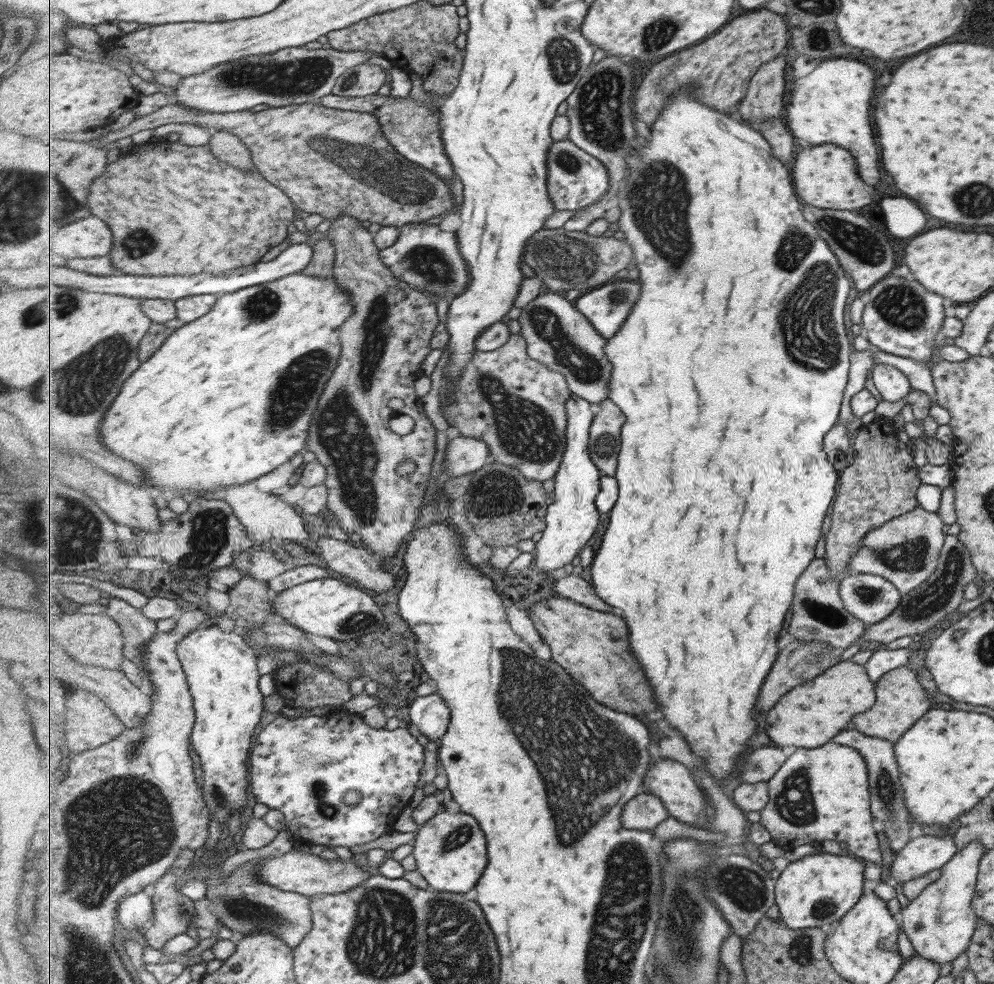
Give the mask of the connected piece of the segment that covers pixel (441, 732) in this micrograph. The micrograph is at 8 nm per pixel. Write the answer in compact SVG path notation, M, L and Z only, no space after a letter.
M439 693L417 697L408 714L410 725L418 728L429 740L438 740L439 748L452 719L451 709L441 697Z

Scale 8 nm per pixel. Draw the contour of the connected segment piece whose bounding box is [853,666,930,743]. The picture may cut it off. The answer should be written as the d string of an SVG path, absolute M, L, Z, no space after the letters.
M905 666L894 668L874 682L874 704L855 718L853 728L867 736L875 736L894 743L915 721L929 710L929 698L921 688L915 674Z

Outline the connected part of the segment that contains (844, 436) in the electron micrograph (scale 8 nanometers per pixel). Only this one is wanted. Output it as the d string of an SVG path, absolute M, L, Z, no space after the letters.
M833 426L822 441L822 452L826 456L826 460L840 472L845 466L850 466L854 461L854 450L851 443L851 436L846 431L846 427Z

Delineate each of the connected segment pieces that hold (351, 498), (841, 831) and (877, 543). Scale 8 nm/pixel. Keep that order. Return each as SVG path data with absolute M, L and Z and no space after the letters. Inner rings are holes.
M351 216L337 218L332 221L325 235L331 239L336 250L334 279L350 292L354 311L343 326L338 326L338 333L342 339L341 362L333 378L327 382L323 396L319 400L317 414L311 422L311 438L307 450L314 453L316 460L328 470L327 505L336 520L340 521L343 529L360 534L365 547L368 547L374 555L377 554L381 560L386 560L395 555L403 538L415 528L415 524L422 516L425 492L437 456L437 428L427 418L420 397L413 390L413 384L419 378L417 374L421 372L423 362L431 354L431 341L440 324L437 318L437 304L433 296L425 296L425 293L394 277L391 269L382 261L374 234L363 228L357 218ZM391 398L402 399L403 409L393 411L386 407L389 406ZM395 412L407 414L414 419L416 424L411 433L399 436L389 428L389 420ZM403 460L415 460L417 472L407 478L399 476L395 470Z
M830 741L817 748L799 748L768 782L770 801L766 808L760 811L759 822L765 826L772 838L775 838L778 845L790 843L797 846L811 843L813 840L825 840L827 845L845 842L849 854L873 864L880 864L881 857L877 847L873 818L869 816L869 774L862 754L855 752L849 746L841 746Z
M915 505L910 511L868 530L862 536L855 554L851 556L847 569L852 573L874 574L884 578L904 595L918 587L935 571L944 535L944 522L940 516Z

